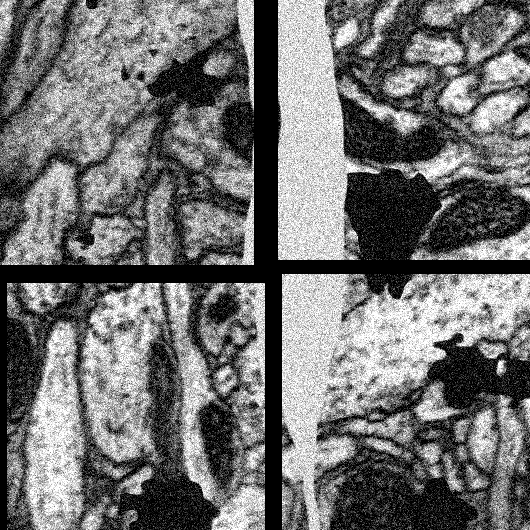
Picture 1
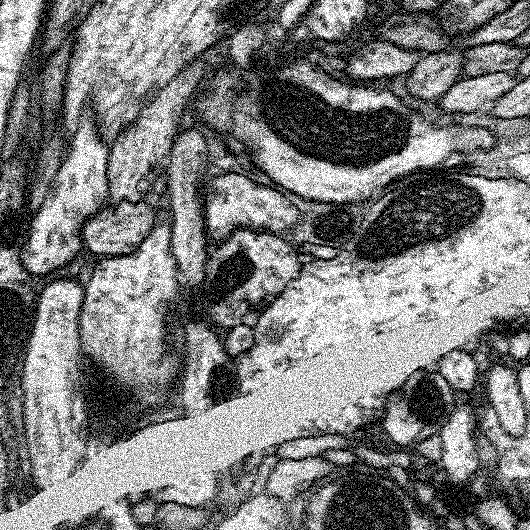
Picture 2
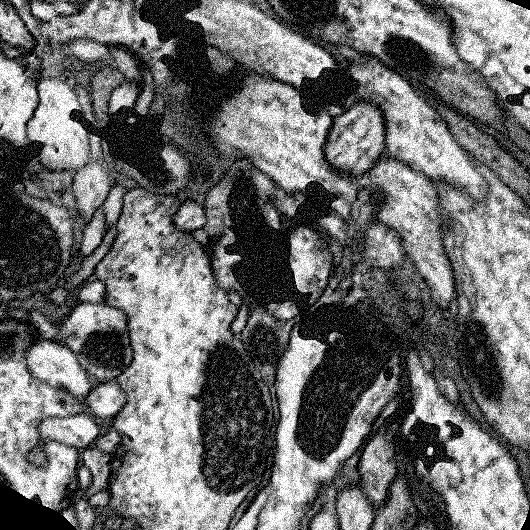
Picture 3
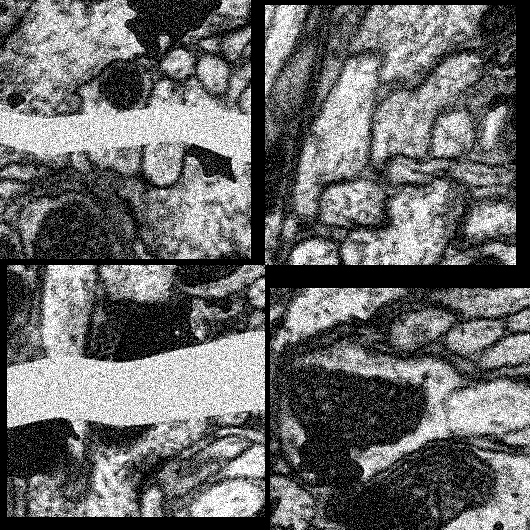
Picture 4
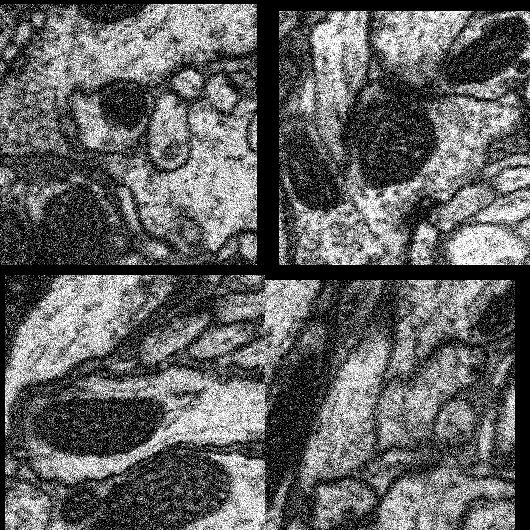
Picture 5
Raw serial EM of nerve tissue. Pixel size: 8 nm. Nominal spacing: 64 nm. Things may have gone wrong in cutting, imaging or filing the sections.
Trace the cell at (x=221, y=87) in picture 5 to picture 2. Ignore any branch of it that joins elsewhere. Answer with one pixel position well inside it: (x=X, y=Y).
(x=502, y=387)

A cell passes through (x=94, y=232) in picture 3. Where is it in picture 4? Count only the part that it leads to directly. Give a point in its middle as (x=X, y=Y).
(x=5, y=190)

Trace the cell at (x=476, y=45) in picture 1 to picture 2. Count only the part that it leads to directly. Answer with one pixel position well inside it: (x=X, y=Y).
(x=465, y=13)

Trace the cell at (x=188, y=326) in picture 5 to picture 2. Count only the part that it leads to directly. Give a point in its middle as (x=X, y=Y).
(x=380, y=60)

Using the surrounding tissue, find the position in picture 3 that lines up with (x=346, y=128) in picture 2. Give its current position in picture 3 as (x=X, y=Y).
(x=338, y=396)

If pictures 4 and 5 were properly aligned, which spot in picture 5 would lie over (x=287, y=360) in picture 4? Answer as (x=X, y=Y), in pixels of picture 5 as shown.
(x=23, y=390)

